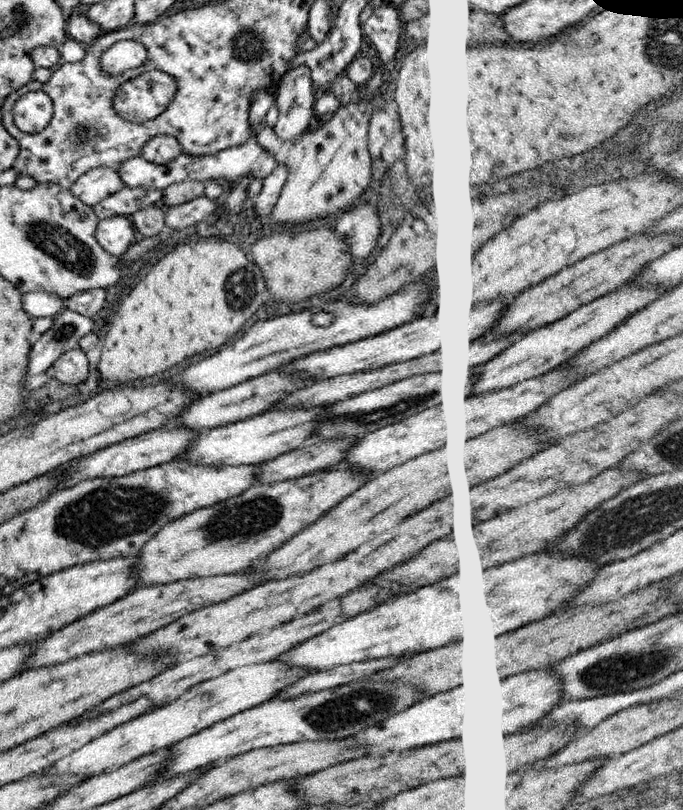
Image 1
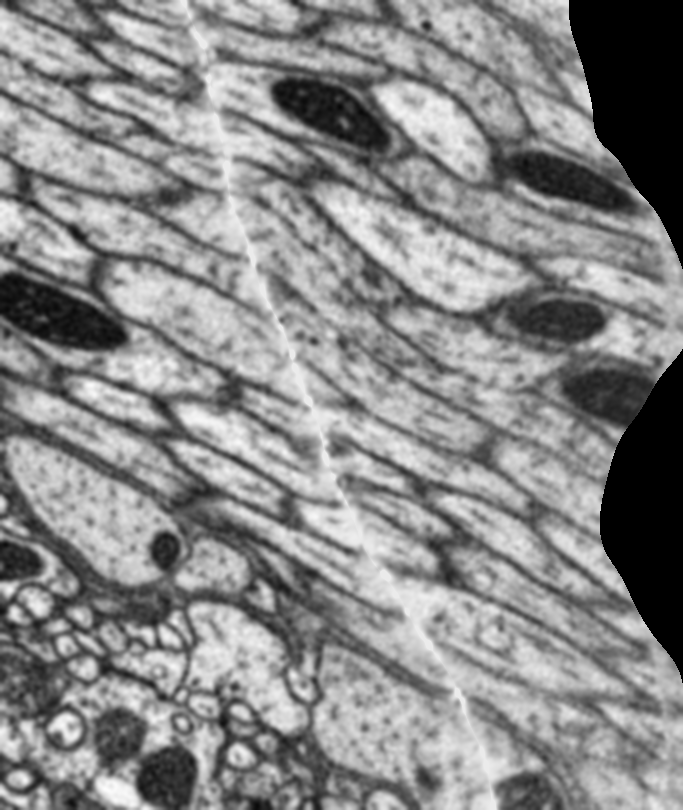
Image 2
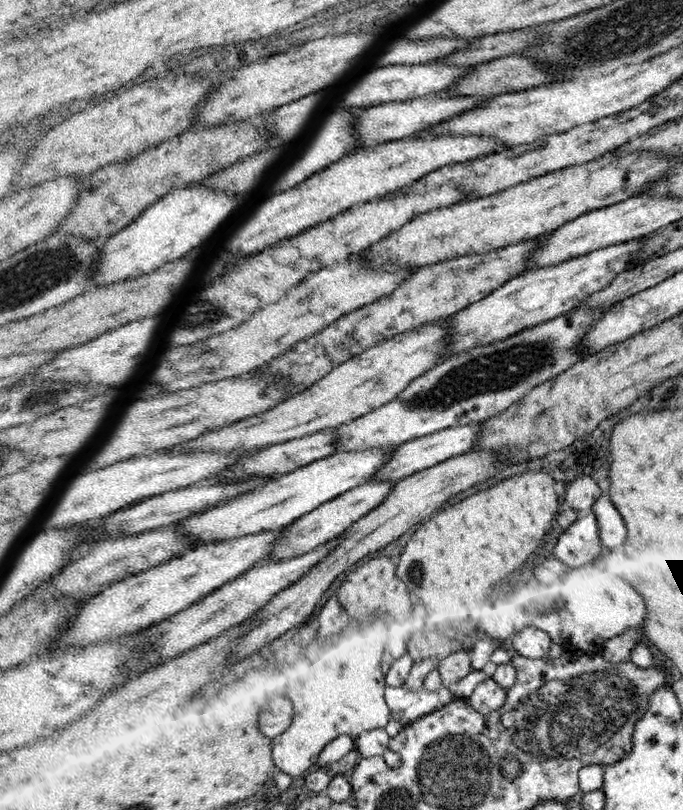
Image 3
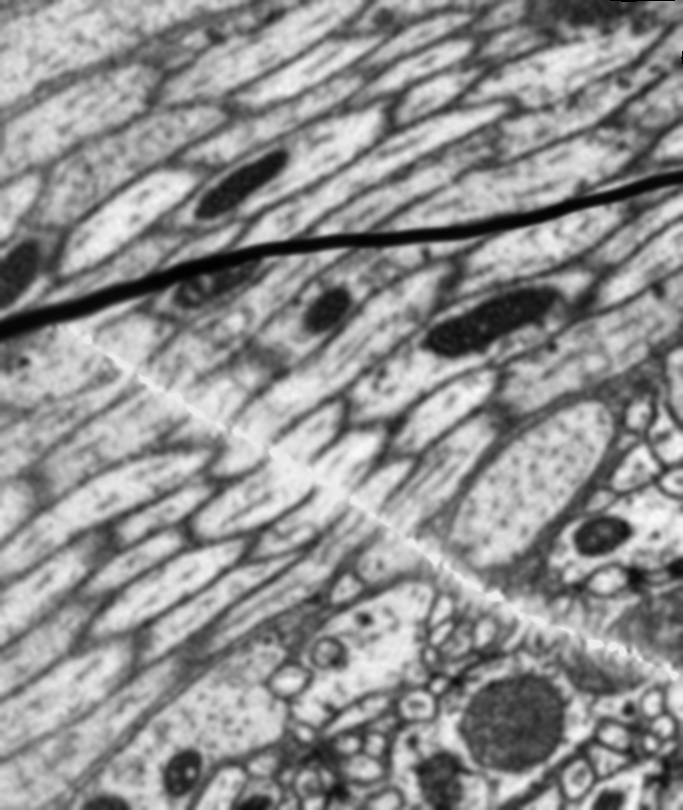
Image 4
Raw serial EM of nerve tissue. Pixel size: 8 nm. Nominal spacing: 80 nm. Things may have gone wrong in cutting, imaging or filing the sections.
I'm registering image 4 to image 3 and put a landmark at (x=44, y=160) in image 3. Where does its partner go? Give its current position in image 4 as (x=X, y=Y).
(x=32, y=138)

